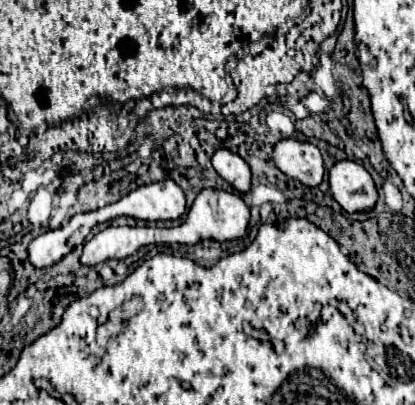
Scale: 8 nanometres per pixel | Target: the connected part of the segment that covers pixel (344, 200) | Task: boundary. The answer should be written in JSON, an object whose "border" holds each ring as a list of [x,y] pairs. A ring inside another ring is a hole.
{"border":[[[342,160],[330,170],[330,190],[334,200],[348,212],[370,212],[378,202],[378,190],[362,164]]]}

